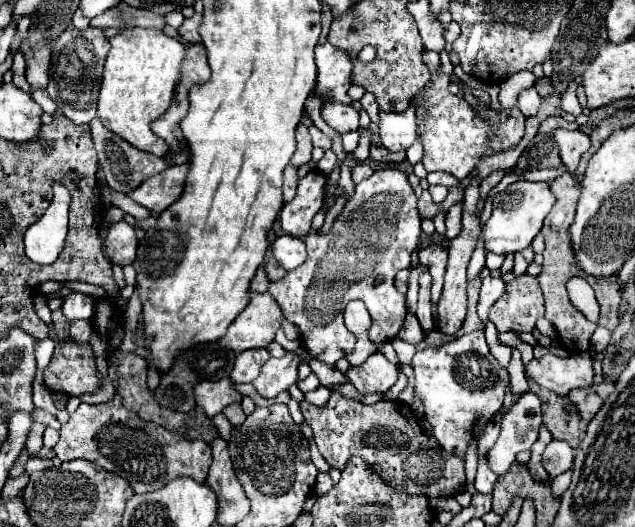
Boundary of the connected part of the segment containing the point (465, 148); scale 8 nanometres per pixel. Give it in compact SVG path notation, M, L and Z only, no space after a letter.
M440 52L440 68L432 72L430 82L426 84L420 98L414 100L416 108L424 108L426 120L418 126L416 134L422 140L424 156L422 164L426 172L450 172L456 178L466 178L478 164L478 160L506 152L518 146L518 142L524 136L524 124L526 116L518 108L510 110L492 110L488 106L472 106L464 98L450 94L448 84L452 76L452 62L448 58L448 52Z

